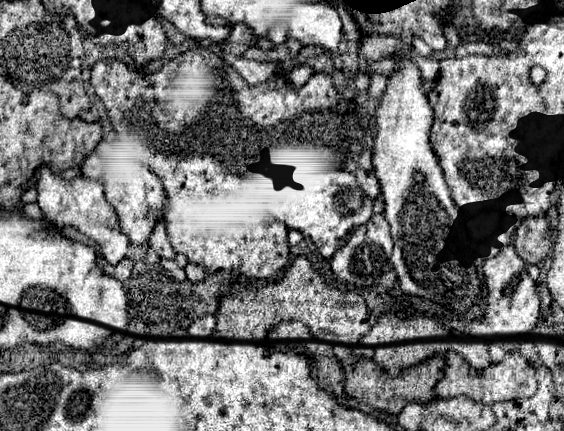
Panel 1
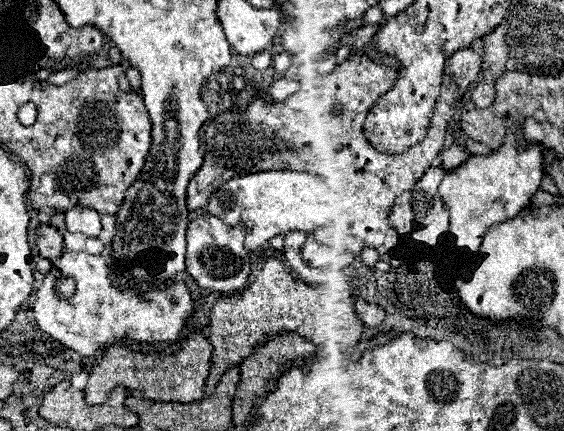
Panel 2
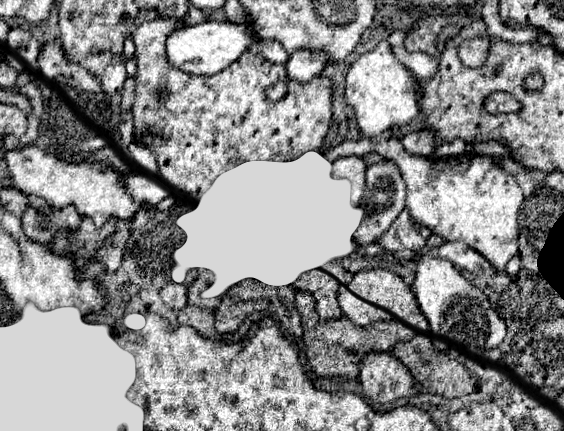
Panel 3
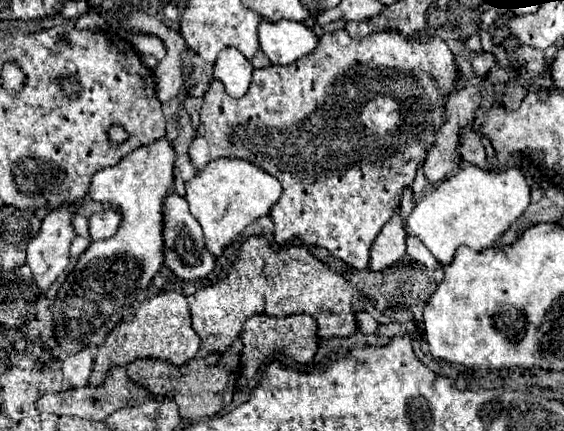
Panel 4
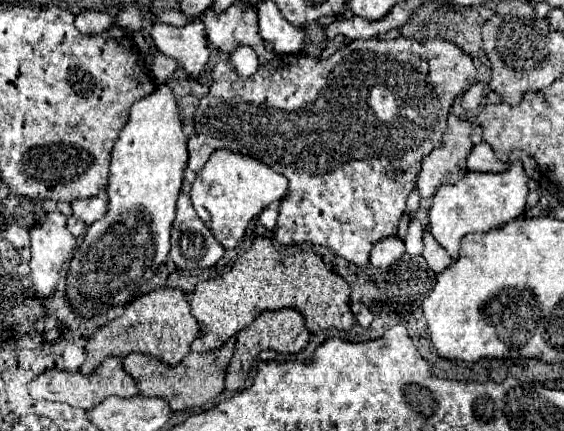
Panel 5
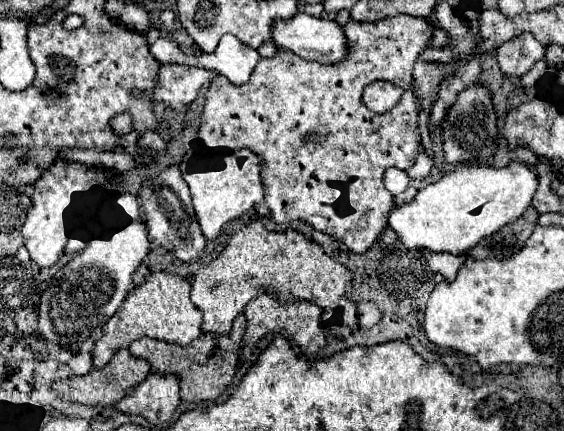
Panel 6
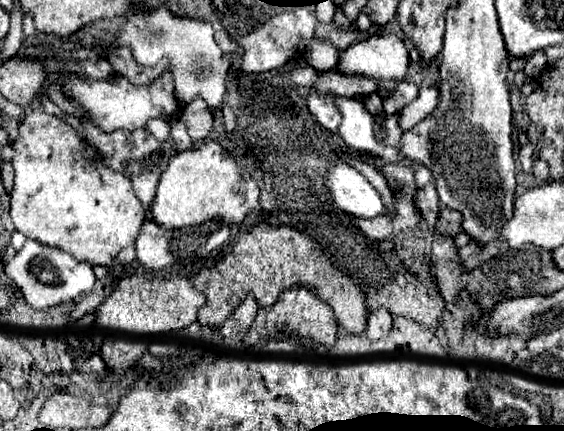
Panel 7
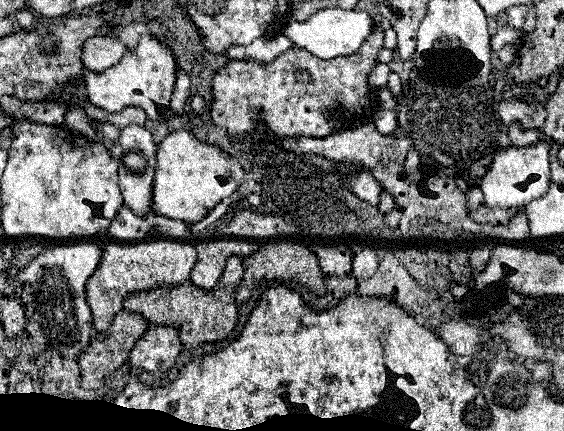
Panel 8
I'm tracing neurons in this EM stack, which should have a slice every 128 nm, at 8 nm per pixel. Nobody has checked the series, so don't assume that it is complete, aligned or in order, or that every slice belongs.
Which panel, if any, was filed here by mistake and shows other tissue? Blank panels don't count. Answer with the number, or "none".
none

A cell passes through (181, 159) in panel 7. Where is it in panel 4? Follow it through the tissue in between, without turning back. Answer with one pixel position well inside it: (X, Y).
(226, 198)

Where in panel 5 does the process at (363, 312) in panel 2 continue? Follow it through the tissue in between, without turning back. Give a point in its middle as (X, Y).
(364, 316)

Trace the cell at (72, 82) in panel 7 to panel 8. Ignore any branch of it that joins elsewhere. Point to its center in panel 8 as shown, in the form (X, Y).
(146, 78)

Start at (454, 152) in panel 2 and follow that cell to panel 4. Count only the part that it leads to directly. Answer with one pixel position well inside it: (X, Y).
(471, 147)

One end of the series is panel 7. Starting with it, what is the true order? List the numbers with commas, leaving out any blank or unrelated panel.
7, 8, 3, 6, 4, 5, 1, 2

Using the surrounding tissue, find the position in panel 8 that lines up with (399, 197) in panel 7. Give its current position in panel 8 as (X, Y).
(385, 169)

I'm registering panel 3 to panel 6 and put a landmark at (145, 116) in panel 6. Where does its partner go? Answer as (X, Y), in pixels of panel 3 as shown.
(399, 122)

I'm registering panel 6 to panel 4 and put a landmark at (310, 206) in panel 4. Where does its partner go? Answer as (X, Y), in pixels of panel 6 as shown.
(311, 197)

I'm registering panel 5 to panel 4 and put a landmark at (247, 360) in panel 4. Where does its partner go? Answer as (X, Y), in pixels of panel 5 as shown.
(245, 350)

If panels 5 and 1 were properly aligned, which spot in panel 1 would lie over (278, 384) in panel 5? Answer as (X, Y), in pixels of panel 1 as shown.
(285, 377)

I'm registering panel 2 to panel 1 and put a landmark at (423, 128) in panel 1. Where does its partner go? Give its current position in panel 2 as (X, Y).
(149, 132)

